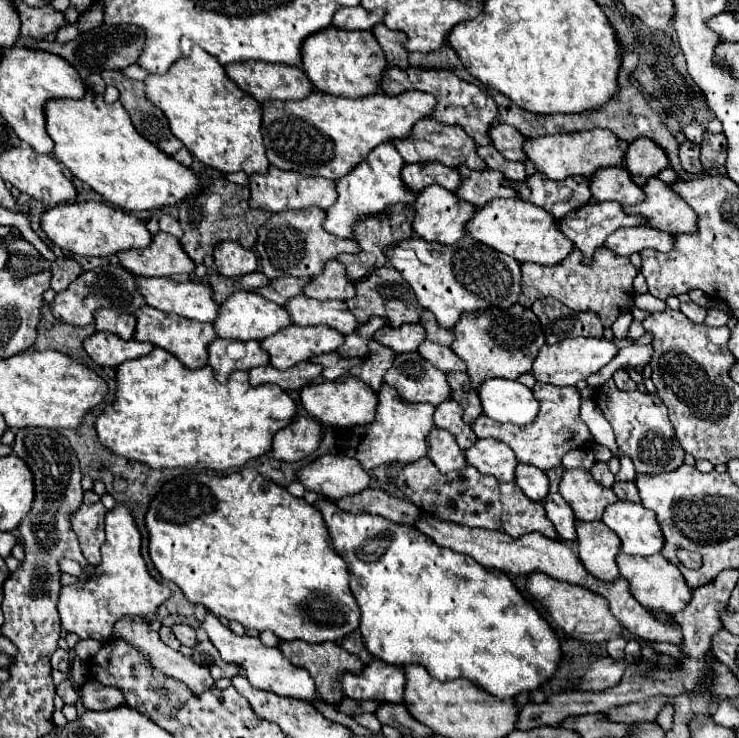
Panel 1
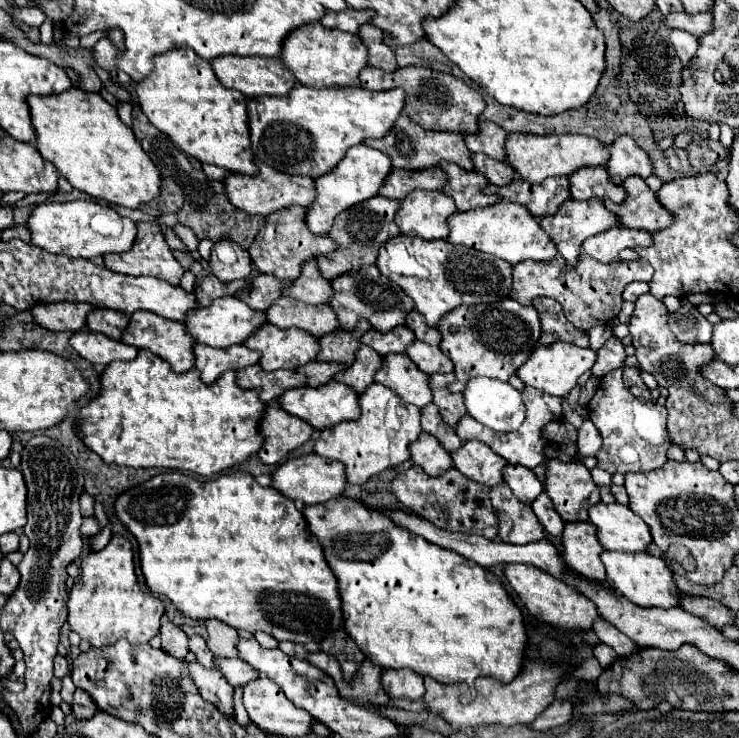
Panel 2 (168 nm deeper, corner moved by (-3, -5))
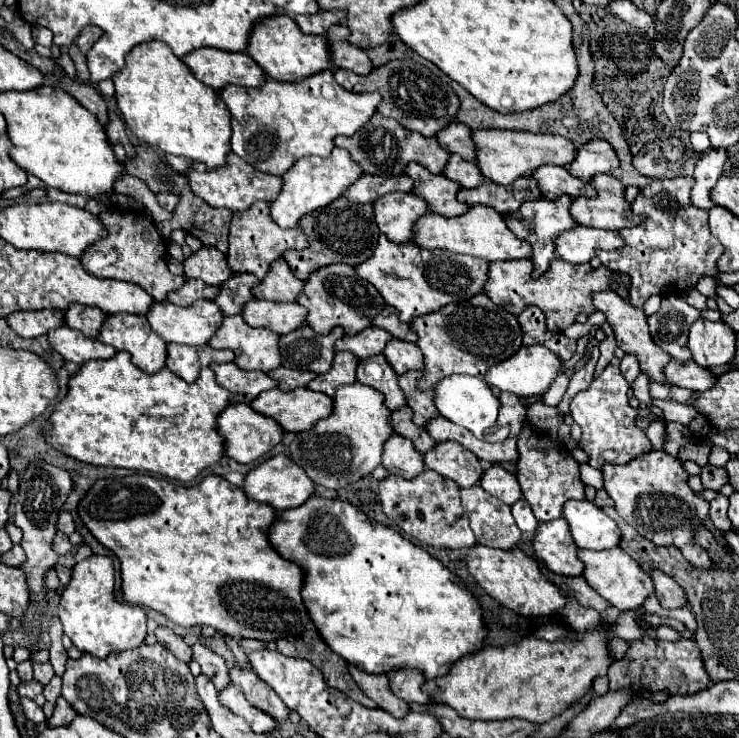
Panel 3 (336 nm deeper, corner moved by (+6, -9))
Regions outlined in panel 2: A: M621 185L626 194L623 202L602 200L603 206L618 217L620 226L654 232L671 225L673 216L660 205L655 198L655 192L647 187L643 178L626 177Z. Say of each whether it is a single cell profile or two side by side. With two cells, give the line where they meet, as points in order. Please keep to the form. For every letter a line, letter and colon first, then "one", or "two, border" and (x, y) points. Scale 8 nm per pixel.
A: one

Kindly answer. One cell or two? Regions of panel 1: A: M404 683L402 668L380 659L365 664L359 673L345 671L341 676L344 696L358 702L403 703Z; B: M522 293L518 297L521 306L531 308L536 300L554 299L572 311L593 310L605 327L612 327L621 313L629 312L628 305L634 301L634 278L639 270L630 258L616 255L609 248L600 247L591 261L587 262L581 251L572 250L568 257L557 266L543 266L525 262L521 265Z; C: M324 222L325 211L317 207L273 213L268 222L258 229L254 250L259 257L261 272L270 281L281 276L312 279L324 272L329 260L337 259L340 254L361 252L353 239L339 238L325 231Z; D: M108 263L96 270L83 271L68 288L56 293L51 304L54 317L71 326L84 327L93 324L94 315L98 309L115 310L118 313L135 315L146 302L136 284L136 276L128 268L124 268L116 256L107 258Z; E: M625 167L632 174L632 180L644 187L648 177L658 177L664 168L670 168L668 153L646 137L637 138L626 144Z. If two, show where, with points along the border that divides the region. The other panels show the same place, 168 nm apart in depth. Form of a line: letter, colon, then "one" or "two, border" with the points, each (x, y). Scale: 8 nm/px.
A: one
B: one
C: one
D: one
E: one

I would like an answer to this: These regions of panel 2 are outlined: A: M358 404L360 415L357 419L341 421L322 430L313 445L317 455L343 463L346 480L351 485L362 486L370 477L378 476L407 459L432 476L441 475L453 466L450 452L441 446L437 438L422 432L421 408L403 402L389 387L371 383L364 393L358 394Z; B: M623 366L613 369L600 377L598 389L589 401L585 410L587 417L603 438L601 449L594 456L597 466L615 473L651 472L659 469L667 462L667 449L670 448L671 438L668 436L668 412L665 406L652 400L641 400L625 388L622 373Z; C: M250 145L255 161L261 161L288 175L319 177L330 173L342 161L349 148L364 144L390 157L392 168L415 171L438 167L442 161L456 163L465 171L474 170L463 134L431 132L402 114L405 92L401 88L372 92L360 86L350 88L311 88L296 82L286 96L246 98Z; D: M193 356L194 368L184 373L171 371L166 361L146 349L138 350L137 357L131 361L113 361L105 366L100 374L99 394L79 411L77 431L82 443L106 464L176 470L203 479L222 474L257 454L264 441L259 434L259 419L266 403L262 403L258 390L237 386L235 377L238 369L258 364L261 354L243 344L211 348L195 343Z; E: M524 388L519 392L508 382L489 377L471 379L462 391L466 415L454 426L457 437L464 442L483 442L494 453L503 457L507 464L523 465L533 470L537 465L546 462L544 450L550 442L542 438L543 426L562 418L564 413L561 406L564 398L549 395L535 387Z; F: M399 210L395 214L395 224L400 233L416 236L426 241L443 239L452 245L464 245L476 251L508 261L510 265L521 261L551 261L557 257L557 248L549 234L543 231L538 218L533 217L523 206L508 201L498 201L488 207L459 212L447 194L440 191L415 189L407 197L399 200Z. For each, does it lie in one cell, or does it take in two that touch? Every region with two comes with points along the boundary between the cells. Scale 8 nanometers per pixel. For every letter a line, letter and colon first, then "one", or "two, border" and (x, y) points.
A: two, border (422, 432), (409, 444), (409, 458)
B: one
C: two, border (401, 113), (384, 136), (378, 138), (370, 137), (363, 143)
D: two, border (193, 368), (205, 383), (212, 382), (229, 369), (235, 372)
E: two, border (522, 392), (525, 415), (518, 428), (513, 431), (492, 430), (472, 416), (466, 415)
F: two, border (458, 210), (447, 219), (447, 233), (443, 239)

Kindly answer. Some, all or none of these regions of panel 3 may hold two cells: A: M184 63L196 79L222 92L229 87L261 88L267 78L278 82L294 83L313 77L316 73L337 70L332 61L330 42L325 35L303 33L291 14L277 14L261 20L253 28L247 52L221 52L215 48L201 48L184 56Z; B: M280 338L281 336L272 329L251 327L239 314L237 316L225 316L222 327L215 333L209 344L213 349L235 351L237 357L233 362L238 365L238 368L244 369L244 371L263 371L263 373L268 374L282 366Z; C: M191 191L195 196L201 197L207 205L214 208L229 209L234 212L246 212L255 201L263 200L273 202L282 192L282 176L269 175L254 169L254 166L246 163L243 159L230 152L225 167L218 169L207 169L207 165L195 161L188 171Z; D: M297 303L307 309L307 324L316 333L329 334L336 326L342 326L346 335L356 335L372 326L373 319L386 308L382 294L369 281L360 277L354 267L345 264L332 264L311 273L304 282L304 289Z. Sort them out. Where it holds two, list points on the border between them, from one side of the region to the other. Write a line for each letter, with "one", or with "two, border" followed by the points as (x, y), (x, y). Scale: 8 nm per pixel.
A: two, border (246, 53), (261, 66), (267, 77)
B: one
C: one
D: one

